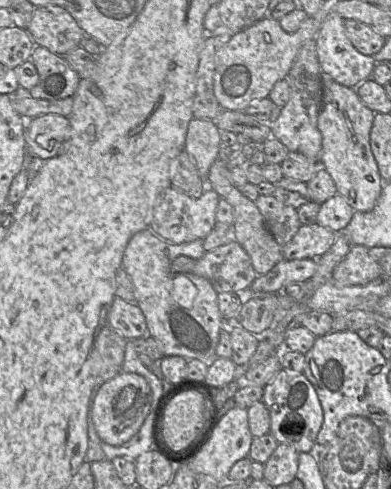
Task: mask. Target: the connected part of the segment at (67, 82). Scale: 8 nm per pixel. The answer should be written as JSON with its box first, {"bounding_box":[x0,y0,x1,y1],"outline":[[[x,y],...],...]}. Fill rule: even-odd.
{"bounding_box":[30,44,80,100],"outline":[[[36,44],[30,61],[35,65],[39,82],[30,91],[31,97],[46,100],[61,100],[73,97],[80,77],[64,56],[50,52]]]}

